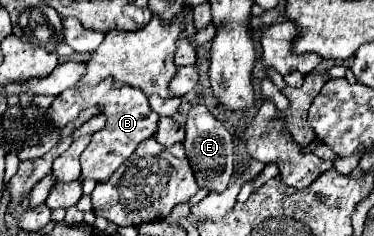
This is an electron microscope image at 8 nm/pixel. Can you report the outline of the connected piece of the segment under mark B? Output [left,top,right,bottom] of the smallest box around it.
[48,79,158,183]

